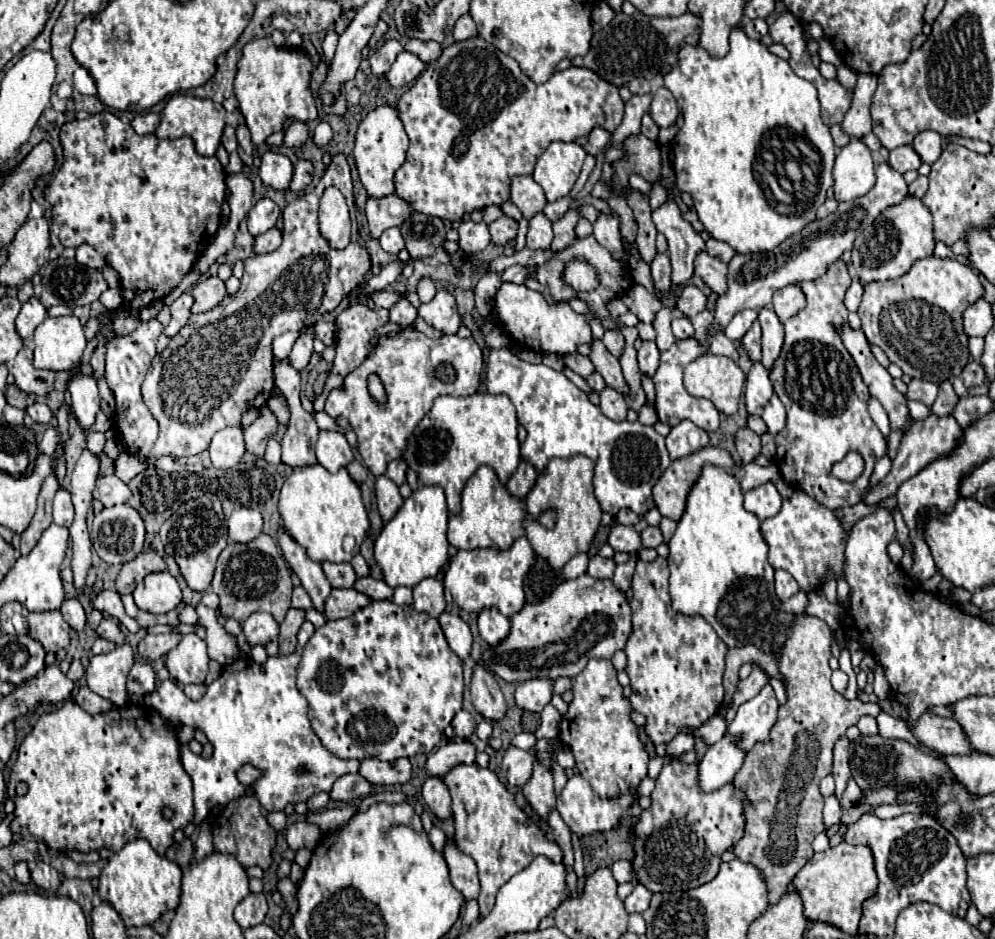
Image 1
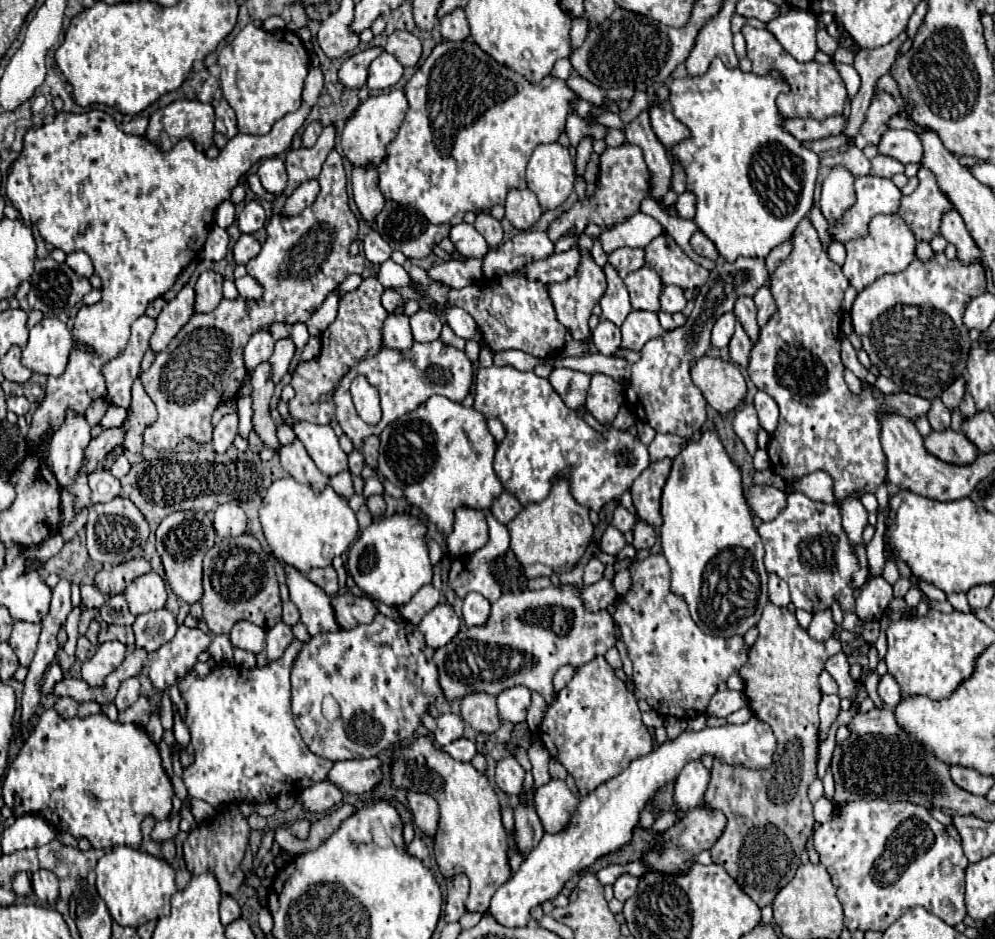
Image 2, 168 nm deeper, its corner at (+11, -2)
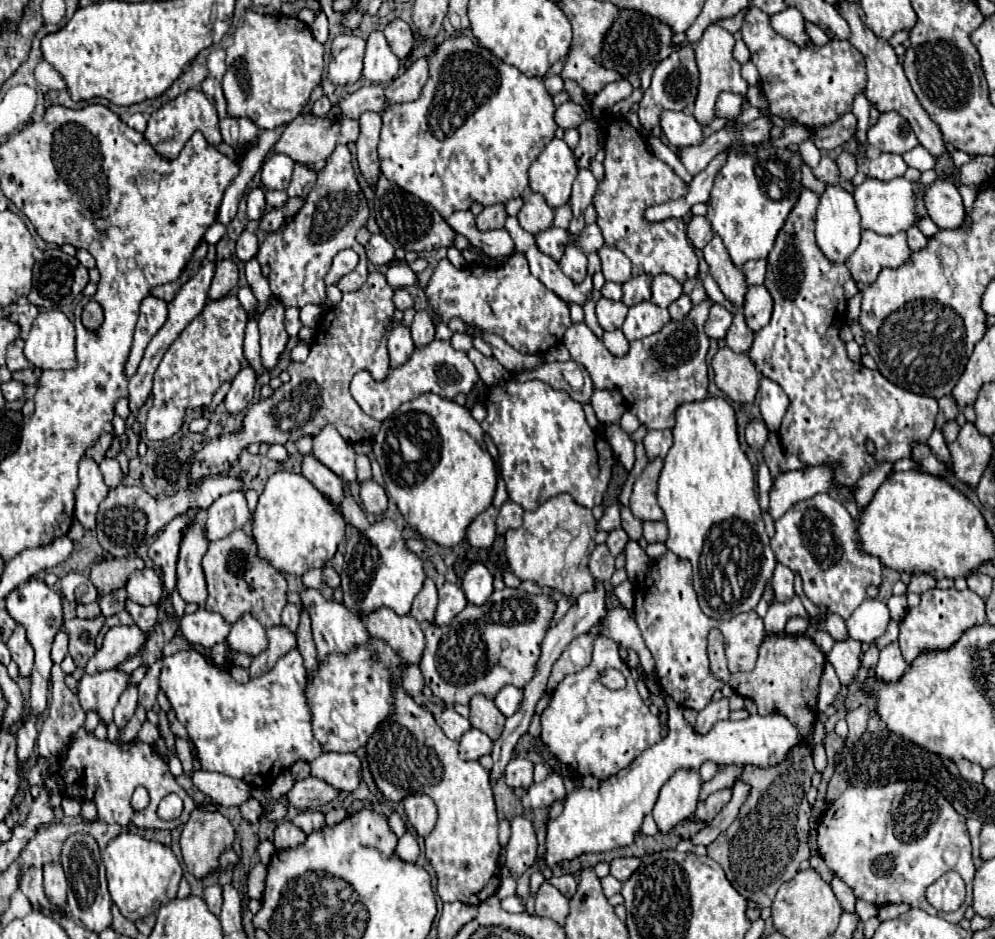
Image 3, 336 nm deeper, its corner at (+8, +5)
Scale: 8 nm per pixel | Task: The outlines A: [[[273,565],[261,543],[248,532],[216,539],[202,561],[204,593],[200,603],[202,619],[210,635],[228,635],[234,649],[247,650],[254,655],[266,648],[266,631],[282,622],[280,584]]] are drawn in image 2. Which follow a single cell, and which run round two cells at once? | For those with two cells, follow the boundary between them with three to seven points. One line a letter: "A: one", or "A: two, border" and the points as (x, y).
A: two, border (266, 630), (246, 619), (241, 619), (230, 629), (229, 635)

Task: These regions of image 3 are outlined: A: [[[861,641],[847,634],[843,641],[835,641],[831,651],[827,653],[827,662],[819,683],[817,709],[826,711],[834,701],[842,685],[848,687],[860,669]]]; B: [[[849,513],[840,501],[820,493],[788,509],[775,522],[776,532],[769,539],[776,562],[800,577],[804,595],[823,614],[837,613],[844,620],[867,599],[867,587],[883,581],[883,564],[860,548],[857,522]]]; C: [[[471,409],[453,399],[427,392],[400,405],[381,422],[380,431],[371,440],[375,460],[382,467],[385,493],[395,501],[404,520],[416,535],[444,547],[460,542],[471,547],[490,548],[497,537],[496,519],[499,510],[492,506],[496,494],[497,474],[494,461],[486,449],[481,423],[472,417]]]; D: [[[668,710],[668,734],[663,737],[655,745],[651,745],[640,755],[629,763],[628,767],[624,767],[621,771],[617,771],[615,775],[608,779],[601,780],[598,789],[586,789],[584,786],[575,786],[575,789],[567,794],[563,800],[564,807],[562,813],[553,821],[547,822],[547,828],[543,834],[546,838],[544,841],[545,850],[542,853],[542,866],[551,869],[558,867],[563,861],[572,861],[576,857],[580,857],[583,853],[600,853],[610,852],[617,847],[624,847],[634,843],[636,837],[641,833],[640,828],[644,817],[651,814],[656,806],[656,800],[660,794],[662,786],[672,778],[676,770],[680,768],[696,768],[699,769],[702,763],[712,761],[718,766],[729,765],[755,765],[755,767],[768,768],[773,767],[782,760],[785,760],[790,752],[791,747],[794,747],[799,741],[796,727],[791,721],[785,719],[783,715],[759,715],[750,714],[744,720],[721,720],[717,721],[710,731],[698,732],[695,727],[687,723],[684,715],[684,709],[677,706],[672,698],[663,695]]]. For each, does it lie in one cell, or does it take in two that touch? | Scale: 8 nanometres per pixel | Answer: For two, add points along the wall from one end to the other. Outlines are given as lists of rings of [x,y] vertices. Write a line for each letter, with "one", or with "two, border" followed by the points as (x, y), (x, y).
A: two, border (826, 662), (833, 668), (841, 685)
B: one
C: two, border (491, 506), (482, 510), (467, 525), (464, 541)
D: one

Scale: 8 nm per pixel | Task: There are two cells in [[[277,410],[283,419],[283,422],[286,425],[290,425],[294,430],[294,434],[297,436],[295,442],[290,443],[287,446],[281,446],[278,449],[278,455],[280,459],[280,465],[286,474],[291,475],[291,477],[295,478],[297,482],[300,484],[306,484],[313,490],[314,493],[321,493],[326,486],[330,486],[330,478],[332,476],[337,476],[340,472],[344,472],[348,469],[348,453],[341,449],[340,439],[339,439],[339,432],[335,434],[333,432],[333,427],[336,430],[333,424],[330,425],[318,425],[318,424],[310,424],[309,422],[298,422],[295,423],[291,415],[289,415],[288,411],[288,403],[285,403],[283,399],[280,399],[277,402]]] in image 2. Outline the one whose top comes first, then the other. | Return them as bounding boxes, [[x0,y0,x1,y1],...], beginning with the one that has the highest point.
[[276,399,348,478],[277,439,330,494]]

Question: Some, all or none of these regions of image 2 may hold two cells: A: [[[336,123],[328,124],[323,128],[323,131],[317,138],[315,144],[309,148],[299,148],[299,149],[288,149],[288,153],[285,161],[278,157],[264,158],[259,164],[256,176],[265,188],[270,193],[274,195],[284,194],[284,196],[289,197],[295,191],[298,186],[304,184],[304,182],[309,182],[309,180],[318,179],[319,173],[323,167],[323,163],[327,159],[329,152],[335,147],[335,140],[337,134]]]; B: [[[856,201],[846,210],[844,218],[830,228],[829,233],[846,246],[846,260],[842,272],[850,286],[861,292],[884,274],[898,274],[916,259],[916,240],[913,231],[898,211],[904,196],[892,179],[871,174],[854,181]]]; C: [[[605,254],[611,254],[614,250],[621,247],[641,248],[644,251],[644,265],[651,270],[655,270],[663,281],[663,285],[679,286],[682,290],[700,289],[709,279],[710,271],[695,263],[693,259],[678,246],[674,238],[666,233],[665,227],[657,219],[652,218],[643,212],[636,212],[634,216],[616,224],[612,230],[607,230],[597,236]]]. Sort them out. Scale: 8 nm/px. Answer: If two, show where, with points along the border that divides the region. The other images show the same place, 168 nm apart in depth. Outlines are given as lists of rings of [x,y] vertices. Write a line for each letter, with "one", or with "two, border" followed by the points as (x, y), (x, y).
A: two, border (284, 162), (287, 181), (282, 192)
B: two, border (897, 213), (877, 214), (868, 223), (867, 234), (849, 239), (845, 243)
C: two, border (665, 233), (656, 235), (642, 249)

